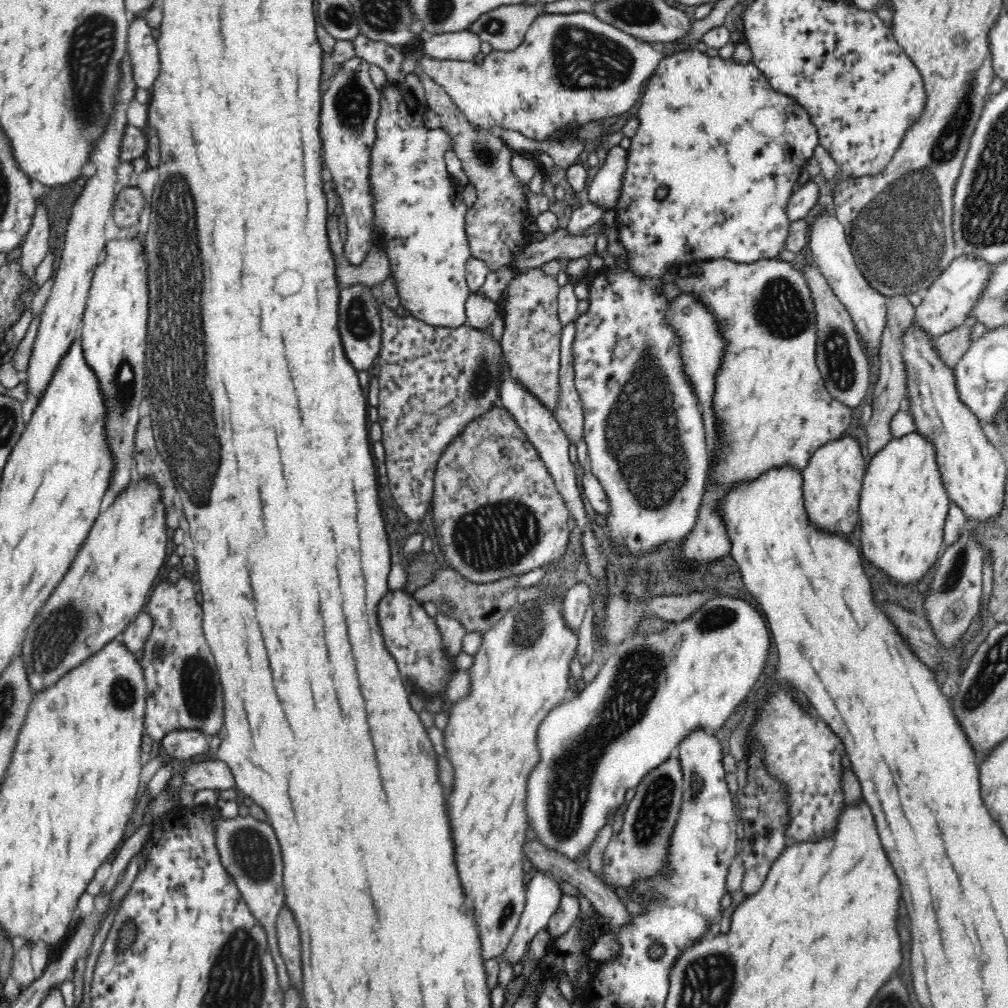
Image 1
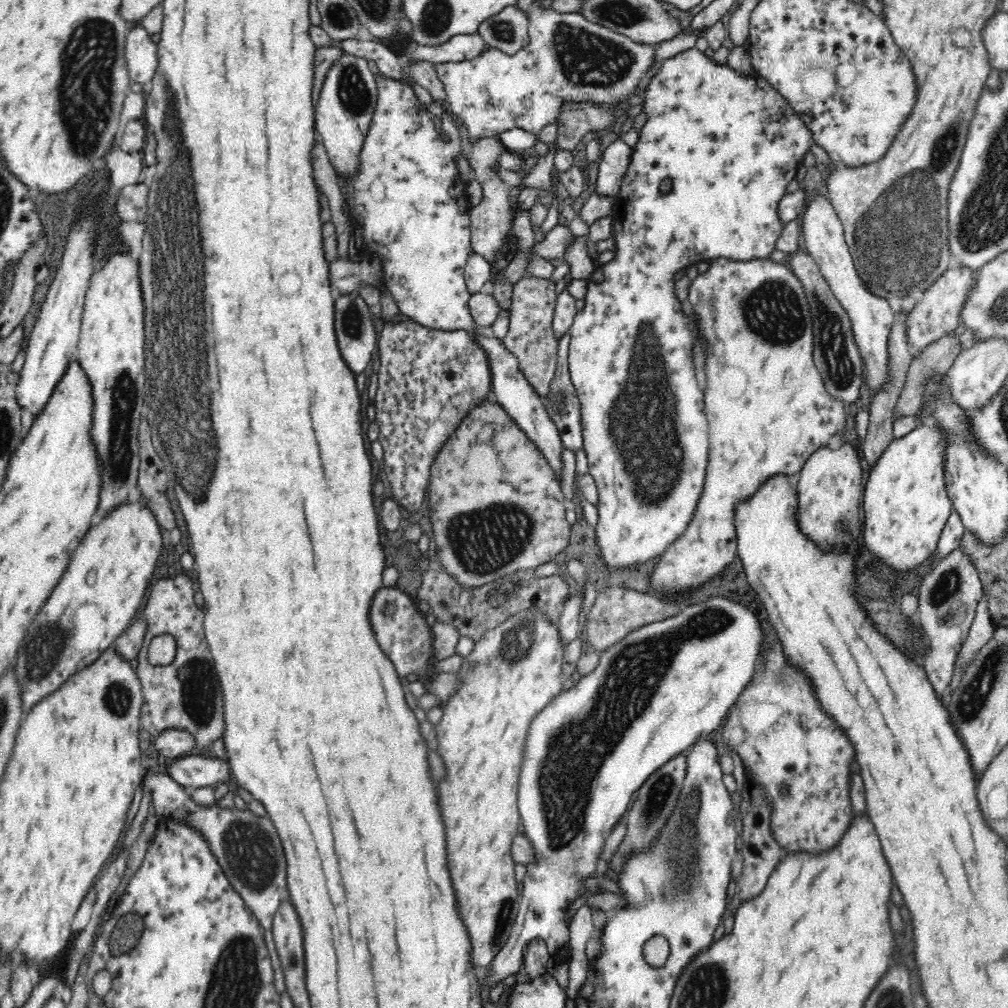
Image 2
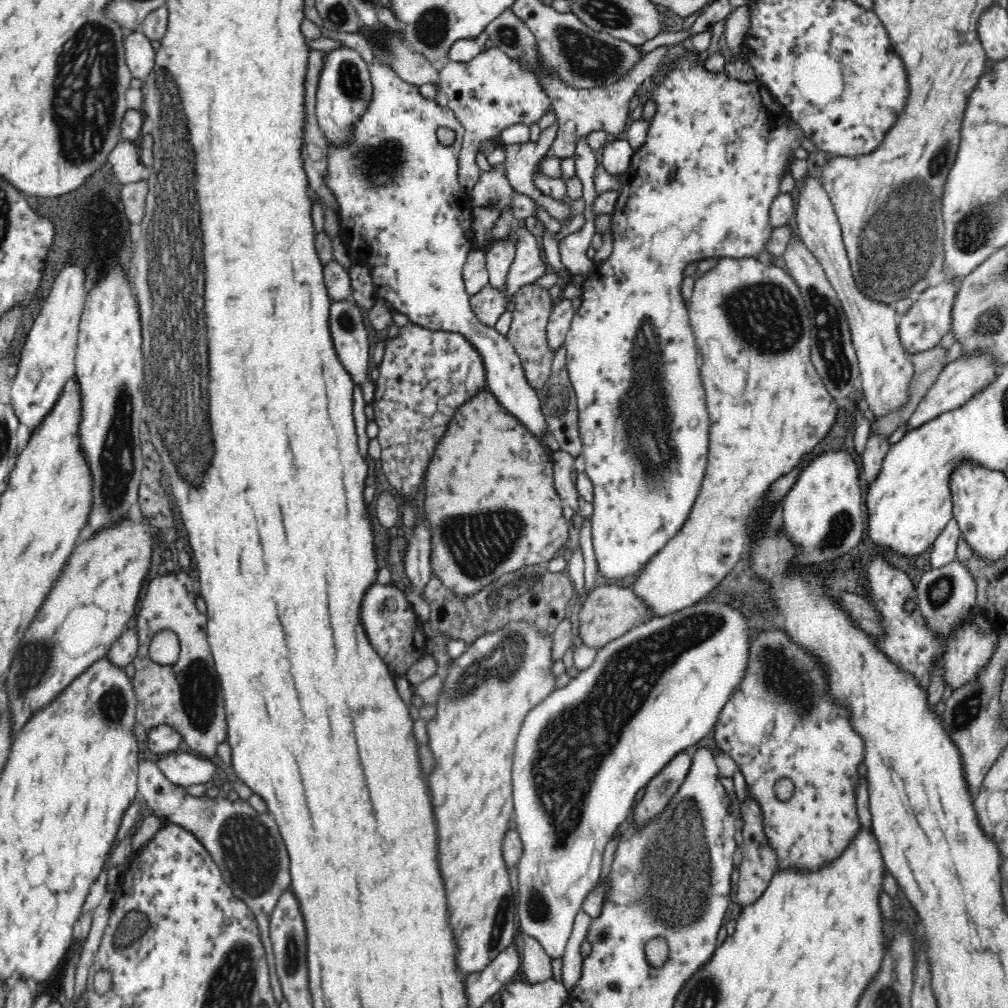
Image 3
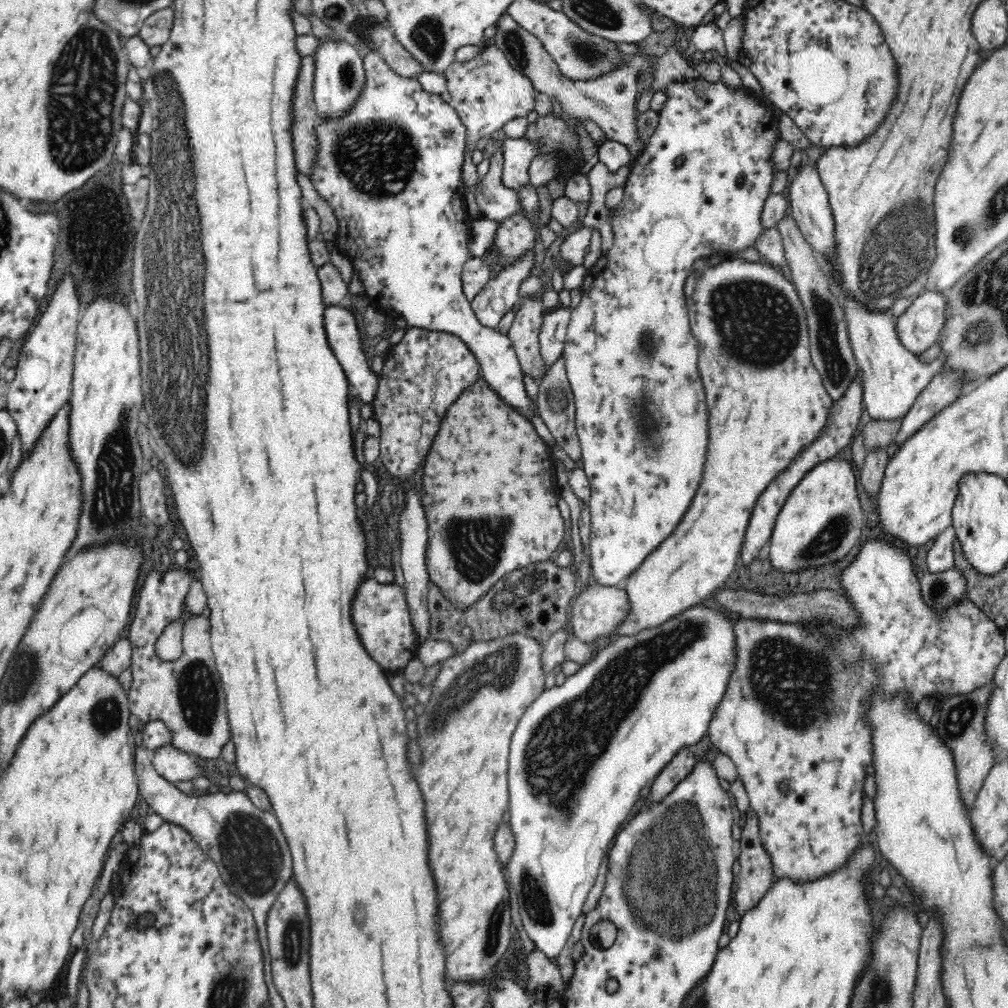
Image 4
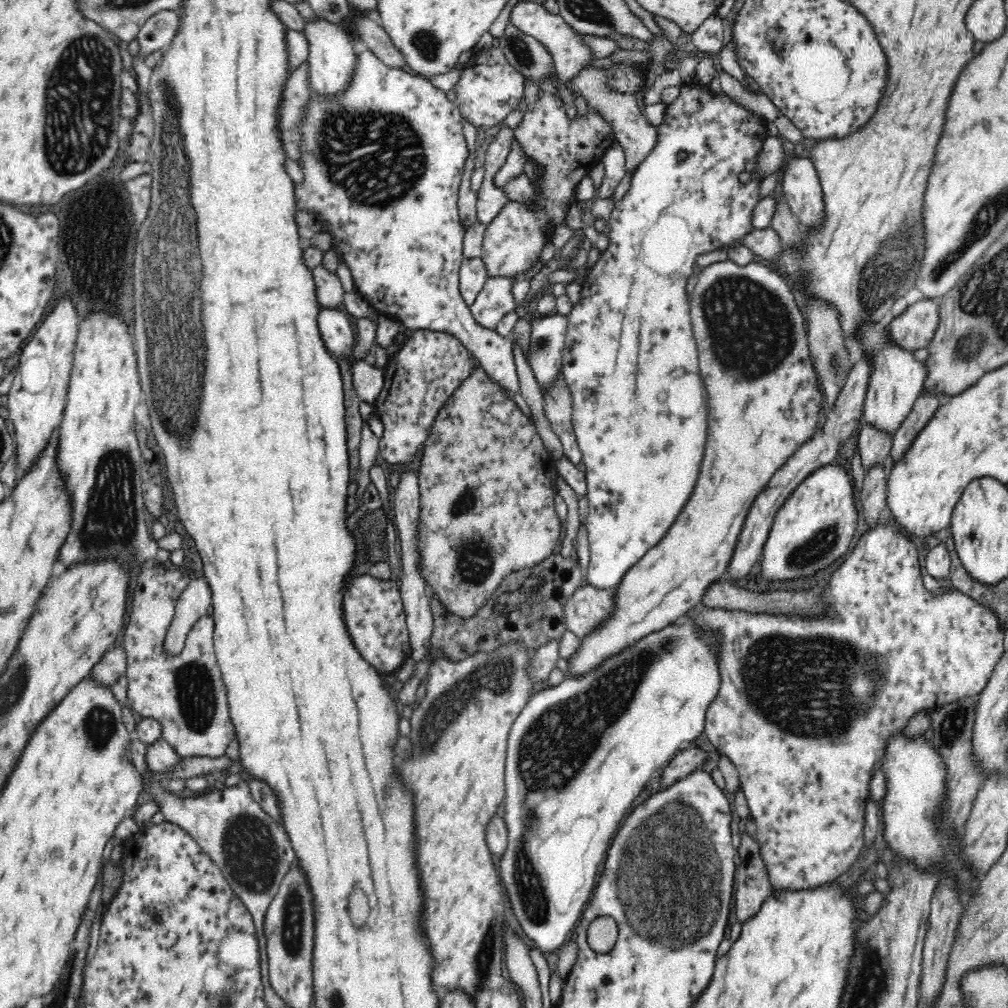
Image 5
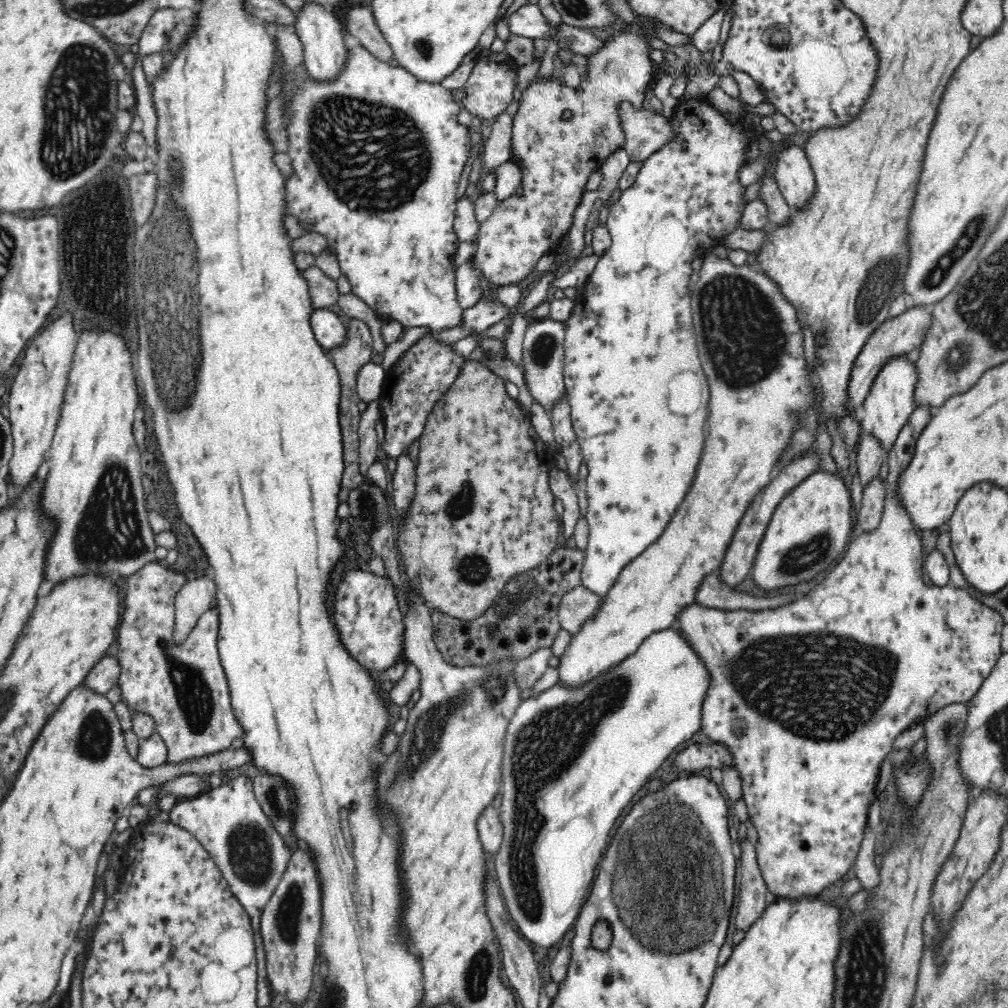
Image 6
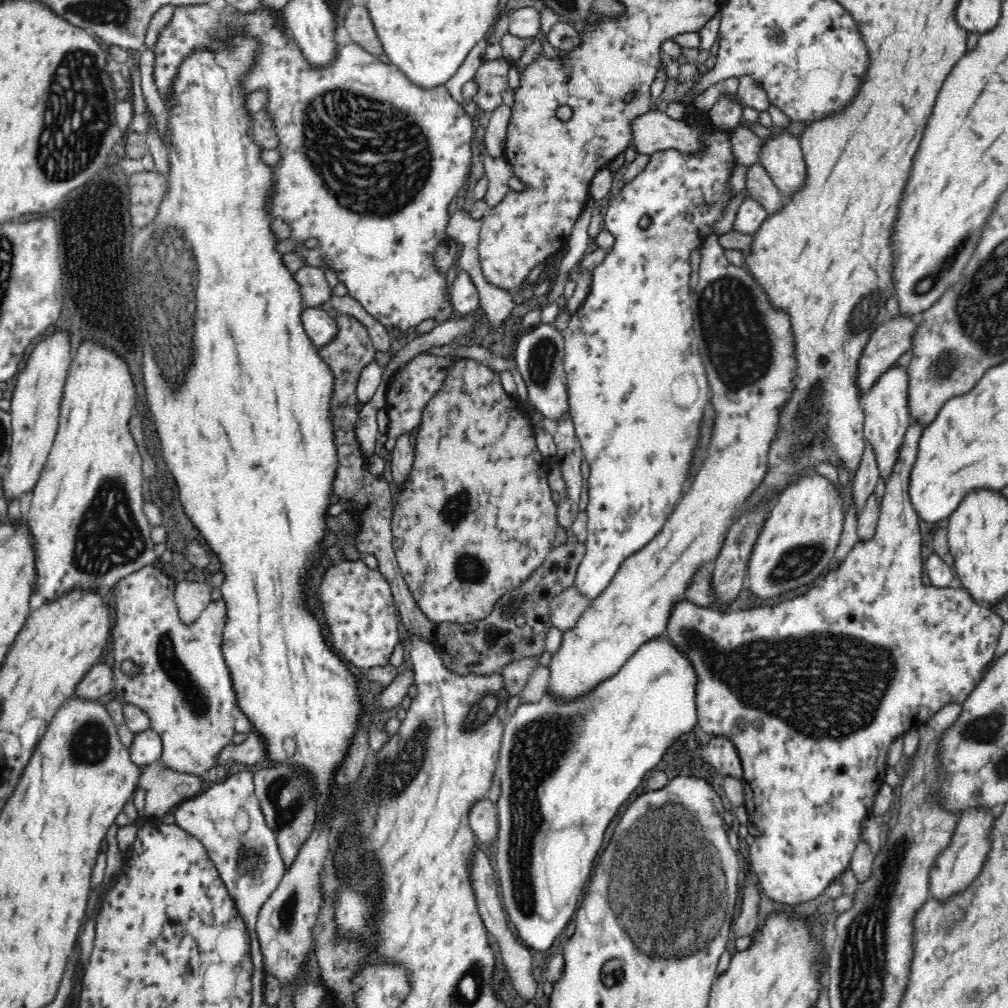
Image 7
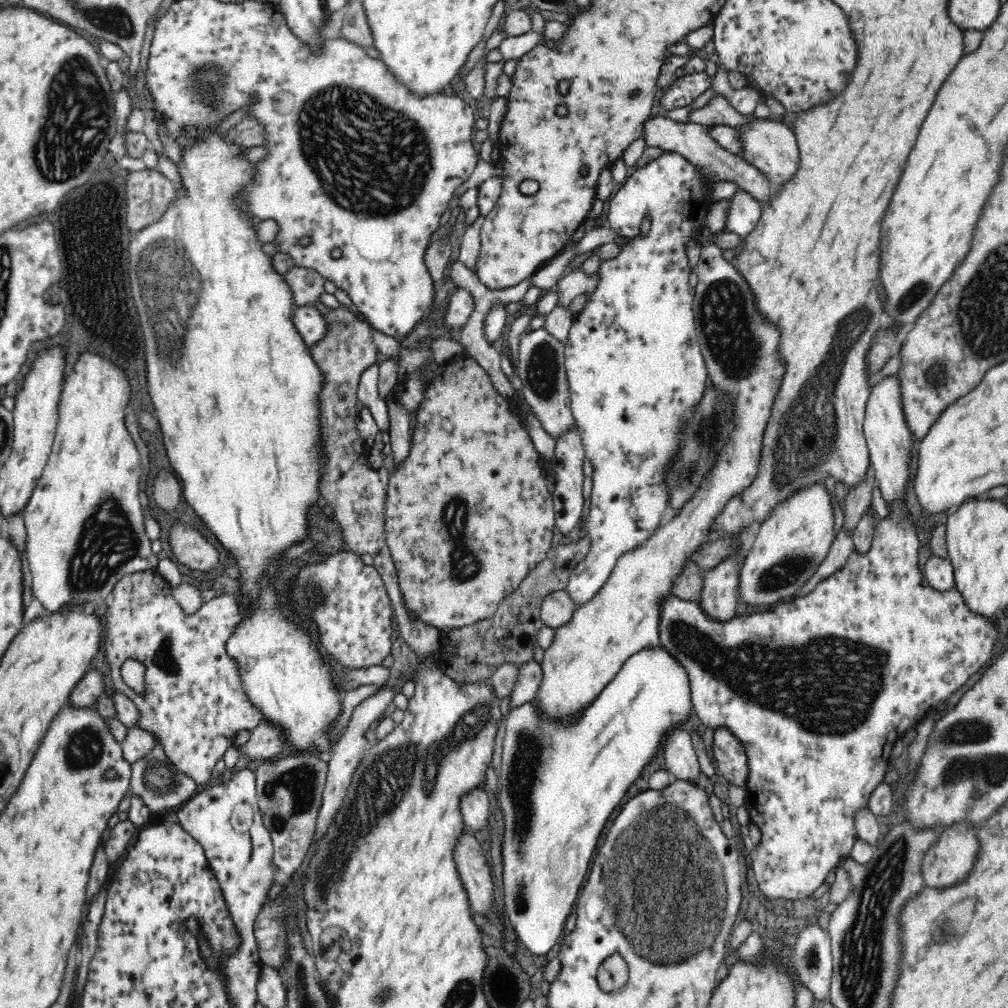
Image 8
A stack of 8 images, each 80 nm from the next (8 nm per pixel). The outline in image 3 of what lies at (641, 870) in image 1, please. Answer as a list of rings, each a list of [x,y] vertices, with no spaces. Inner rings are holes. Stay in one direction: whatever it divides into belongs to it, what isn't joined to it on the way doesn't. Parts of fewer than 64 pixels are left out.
[[[689,750],[678,753],[645,787],[644,797],[634,806],[631,820],[636,828],[642,828],[644,822],[658,817],[666,808],[670,798],[678,788],[691,767],[693,755]]]

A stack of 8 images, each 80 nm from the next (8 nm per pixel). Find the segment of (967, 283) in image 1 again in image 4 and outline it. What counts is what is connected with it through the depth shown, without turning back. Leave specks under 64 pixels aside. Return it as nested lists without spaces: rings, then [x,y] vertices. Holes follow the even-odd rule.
[[[930,289],[923,291],[901,315],[896,316],[894,328],[902,345],[917,355],[924,352],[924,350],[928,350],[930,346],[934,346],[943,332],[945,308],[944,292],[930,291]]]

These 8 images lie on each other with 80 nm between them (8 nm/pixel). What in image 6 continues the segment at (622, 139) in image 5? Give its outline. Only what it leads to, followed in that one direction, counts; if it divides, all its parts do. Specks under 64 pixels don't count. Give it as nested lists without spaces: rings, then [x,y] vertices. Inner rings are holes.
[[[624,102],[619,113],[626,135],[623,148],[632,162],[645,161],[674,139],[685,145],[685,140],[679,138],[680,135],[674,131],[671,119],[662,113],[651,109],[634,109],[630,102]]]

